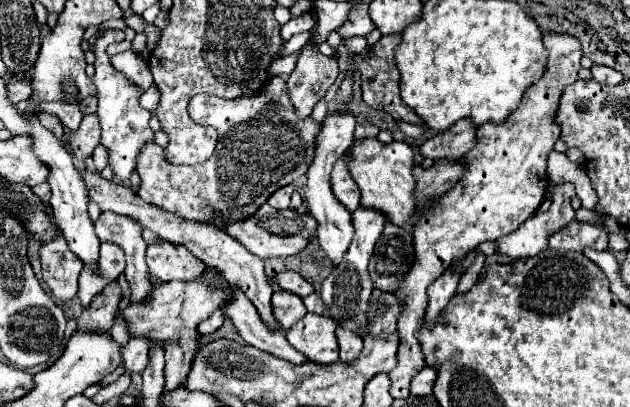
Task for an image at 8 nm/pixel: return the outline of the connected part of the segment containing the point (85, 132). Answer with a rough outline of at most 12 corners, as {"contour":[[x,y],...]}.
{"contour":[[83,116],[81,126],[63,136],[71,154],[87,160],[101,142],[99,118]]}

